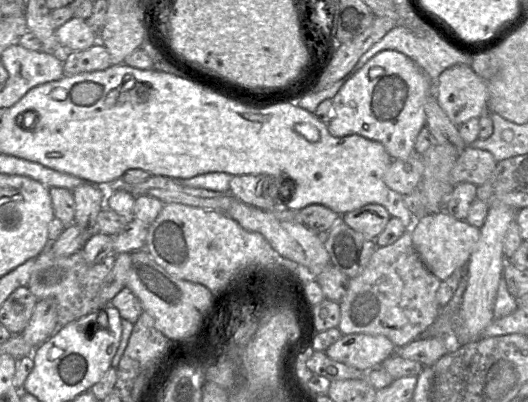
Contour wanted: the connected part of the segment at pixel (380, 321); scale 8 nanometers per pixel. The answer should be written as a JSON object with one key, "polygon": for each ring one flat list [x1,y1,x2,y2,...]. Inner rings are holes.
{"polygon":[[406,230,393,244,378,247,364,270,348,280,346,293,339,302,337,328,343,335,363,333,385,336,401,348,436,321,441,310,436,300,440,284,441,281,421,261,413,247,410,230]]}

